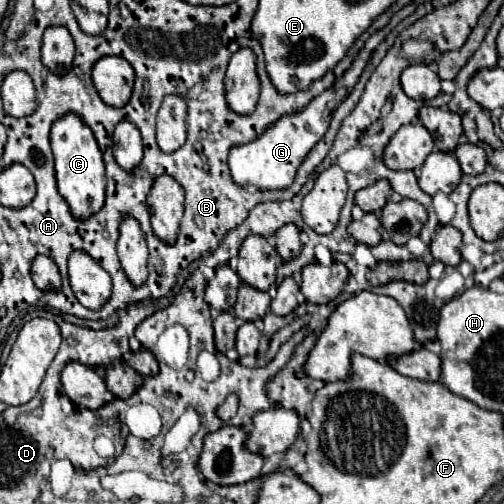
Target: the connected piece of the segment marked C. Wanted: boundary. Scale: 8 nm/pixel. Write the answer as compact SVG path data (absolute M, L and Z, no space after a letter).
M66 114L66 118L60 118L58 122L52 124L50 144L56 162L56 182L60 196L68 202L74 218L78 220L90 218L104 206L104 188L106 188L106 170L102 162L102 152L98 148L98 142L94 140L92 130L76 114Z

